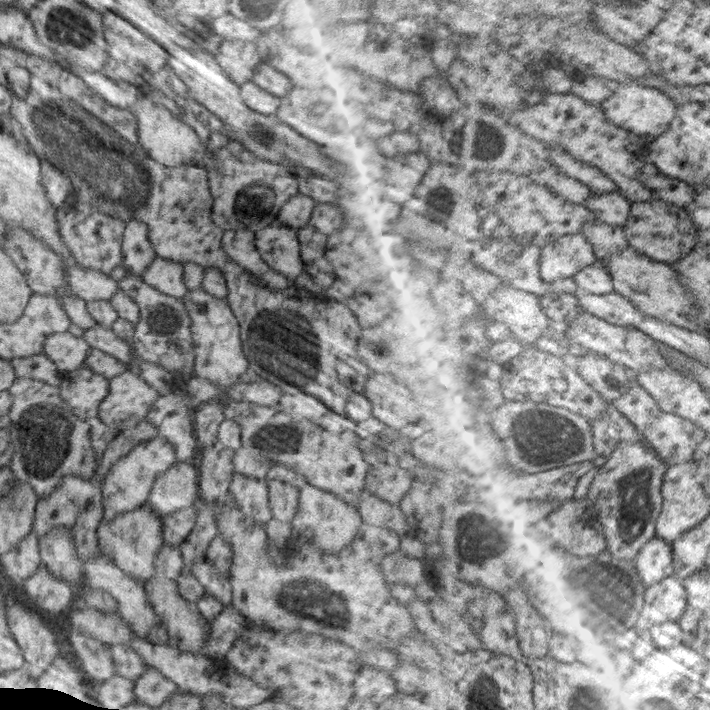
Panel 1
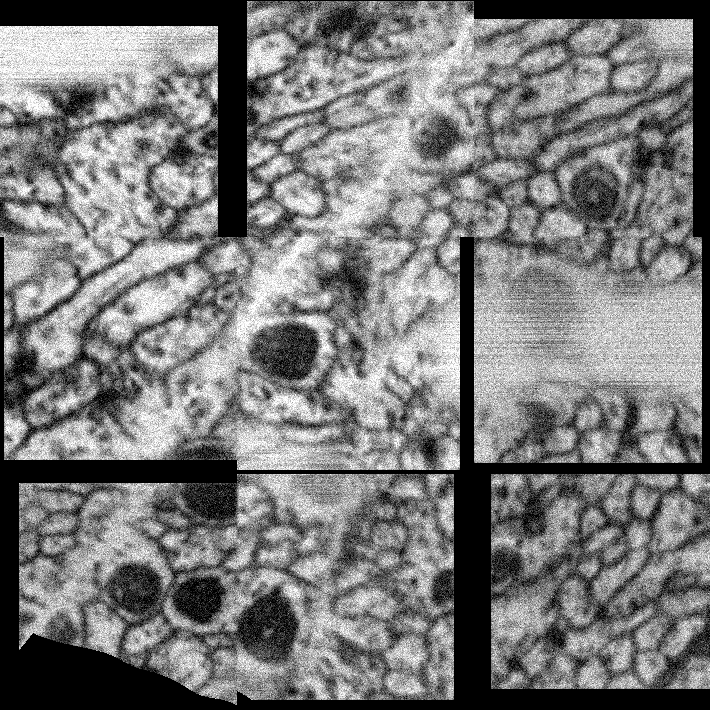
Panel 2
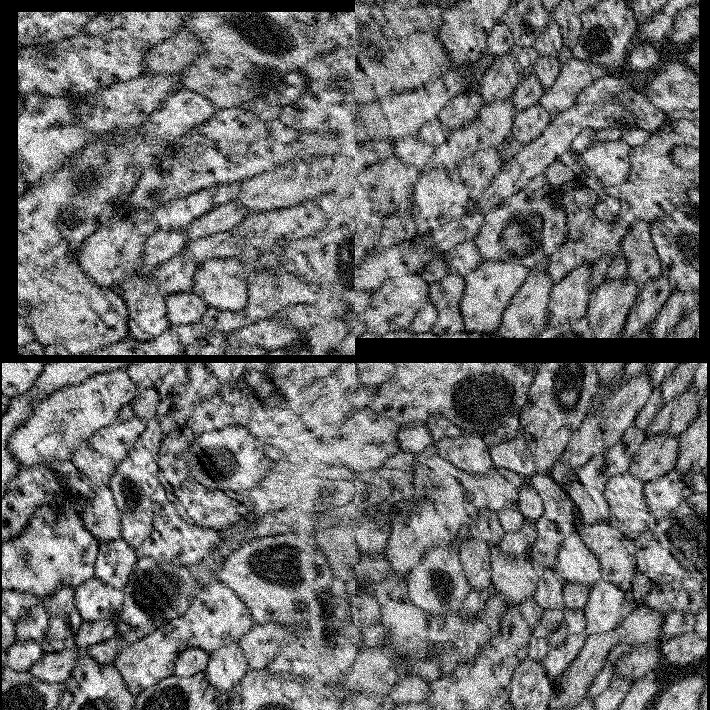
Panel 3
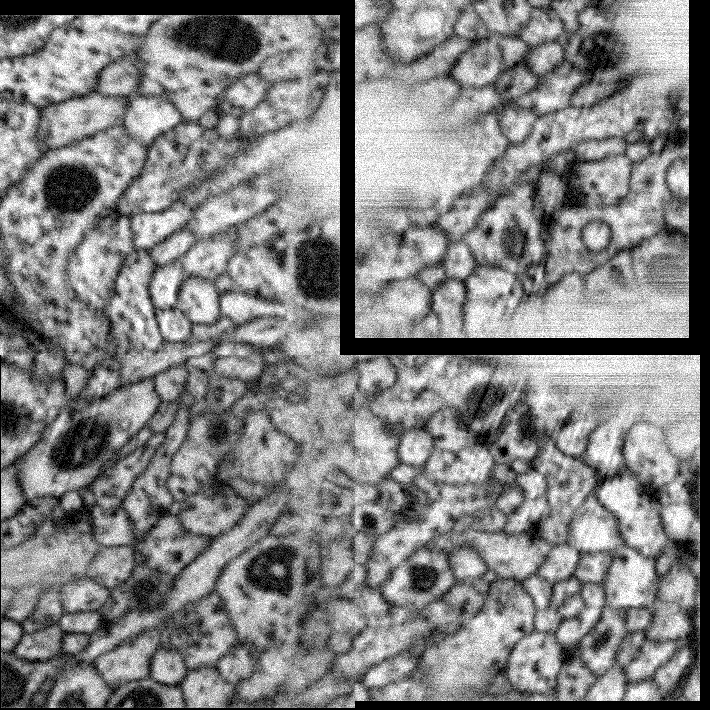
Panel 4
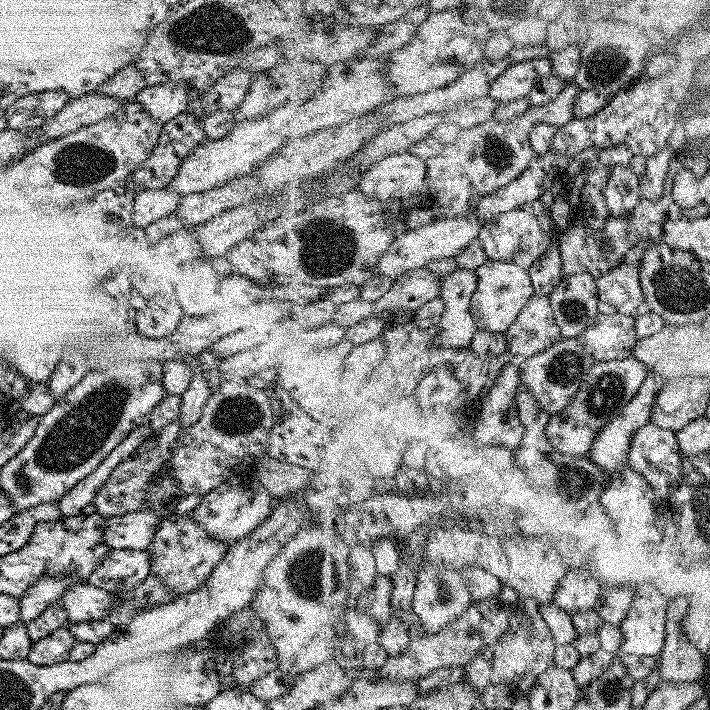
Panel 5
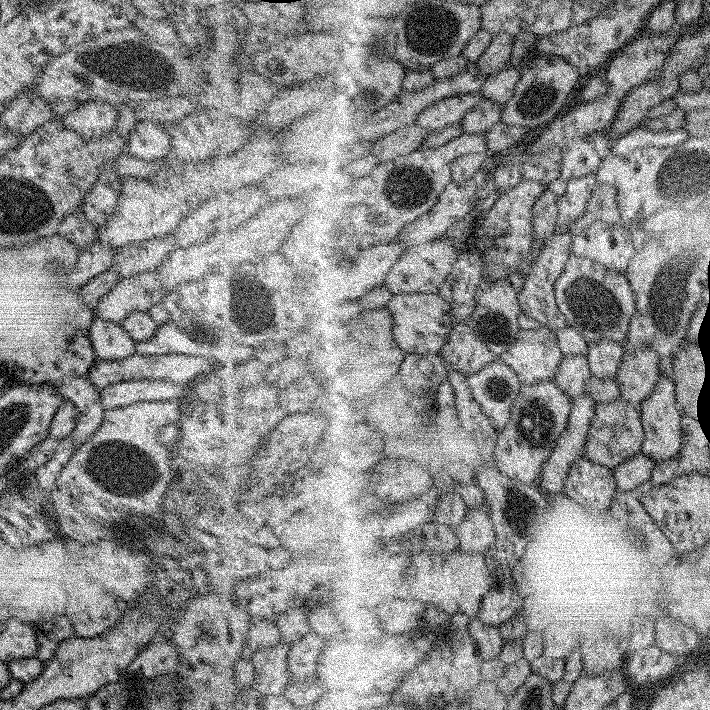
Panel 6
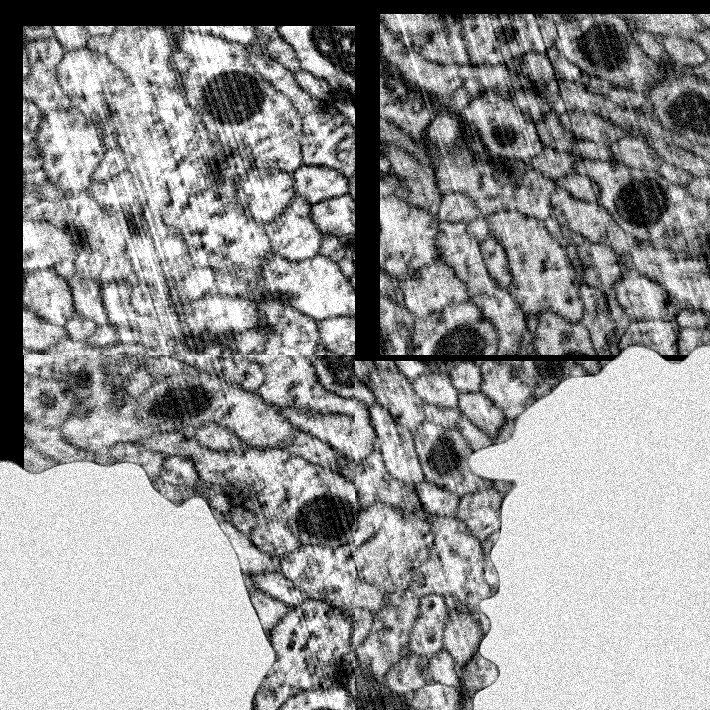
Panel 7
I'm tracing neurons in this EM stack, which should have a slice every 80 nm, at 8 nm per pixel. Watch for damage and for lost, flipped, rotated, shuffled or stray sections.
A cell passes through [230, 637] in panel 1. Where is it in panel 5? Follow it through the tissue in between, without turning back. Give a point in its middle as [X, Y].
[552, 701]

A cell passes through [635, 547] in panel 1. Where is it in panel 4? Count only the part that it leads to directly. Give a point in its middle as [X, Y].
[146, 499]

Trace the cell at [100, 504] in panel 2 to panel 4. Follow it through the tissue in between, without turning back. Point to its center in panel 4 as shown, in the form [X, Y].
[47, 611]

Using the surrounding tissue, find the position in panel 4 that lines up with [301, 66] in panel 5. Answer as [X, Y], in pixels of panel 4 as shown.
[309, 78]

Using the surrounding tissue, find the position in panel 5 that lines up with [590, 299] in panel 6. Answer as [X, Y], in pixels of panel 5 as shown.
[680, 284]

